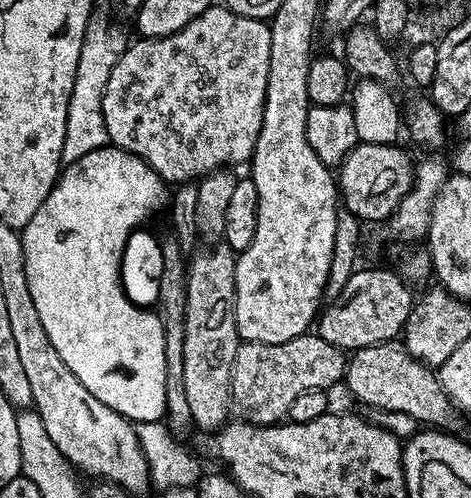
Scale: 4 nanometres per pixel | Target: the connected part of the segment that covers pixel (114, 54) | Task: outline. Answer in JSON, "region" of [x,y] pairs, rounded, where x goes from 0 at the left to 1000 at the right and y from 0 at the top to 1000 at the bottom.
{"region":[[[206,40],[191,48],[176,78],[168,135],[159,135],[151,199],[142,207],[142,263],[134,271],[132,325],[166,323],[176,319],[176,311],[193,311],[193,303],[234,289],[227,255],[219,247],[219,183],[227,183],[227,159],[236,159],[236,143],[244,143],[244,127],[253,127],[268,96],[270,80],[253,60],[229,58]]]}

